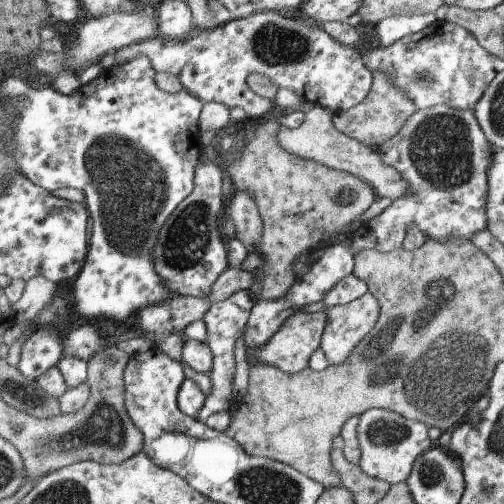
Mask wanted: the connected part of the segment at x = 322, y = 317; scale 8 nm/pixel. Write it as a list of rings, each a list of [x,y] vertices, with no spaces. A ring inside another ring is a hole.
[[[325,311],[296,314],[280,328],[280,332],[266,346],[260,346],[260,348],[254,348],[254,350],[247,352],[247,362],[256,360],[259,366],[272,364],[272,366],[278,366],[281,370],[286,370],[292,374],[299,373],[301,370],[309,370],[310,357],[321,348],[326,326],[327,313]]]

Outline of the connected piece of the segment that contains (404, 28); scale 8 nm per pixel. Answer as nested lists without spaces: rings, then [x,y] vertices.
[[[436,12],[420,16],[390,16],[374,25],[374,30],[376,30],[380,42],[384,46],[390,46],[406,35],[424,30],[426,26],[436,20],[438,20]]]

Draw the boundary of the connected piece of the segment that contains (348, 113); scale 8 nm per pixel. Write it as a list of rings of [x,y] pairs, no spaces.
[[[376,72],[373,74],[372,86],[368,96],[360,101],[358,106],[353,106],[350,110],[337,111],[332,116],[332,126],[344,134],[360,141],[373,149],[382,146],[390,138],[394,138],[400,128],[406,124],[406,120],[416,112],[414,102],[402,92],[398,86],[394,86],[394,76],[386,72]]]

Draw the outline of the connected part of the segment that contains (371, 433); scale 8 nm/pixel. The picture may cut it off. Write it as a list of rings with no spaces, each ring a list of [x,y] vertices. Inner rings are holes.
[[[373,407],[363,412],[356,428],[356,438],[360,445],[359,472],[386,484],[406,482],[416,458],[434,444],[428,437],[427,429],[424,422],[407,419],[400,413],[384,410],[383,407]]]

